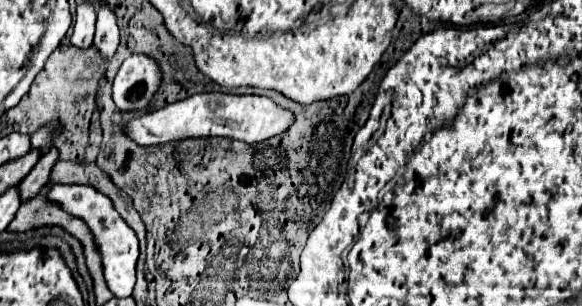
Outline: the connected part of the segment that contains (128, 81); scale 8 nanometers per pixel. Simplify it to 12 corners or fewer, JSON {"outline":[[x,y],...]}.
{"outline":[[145,53],[123,61],[113,81],[121,111],[155,99],[161,65]]}

